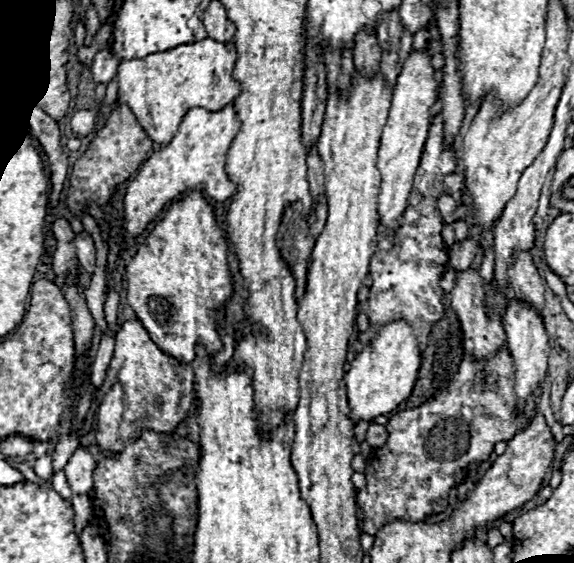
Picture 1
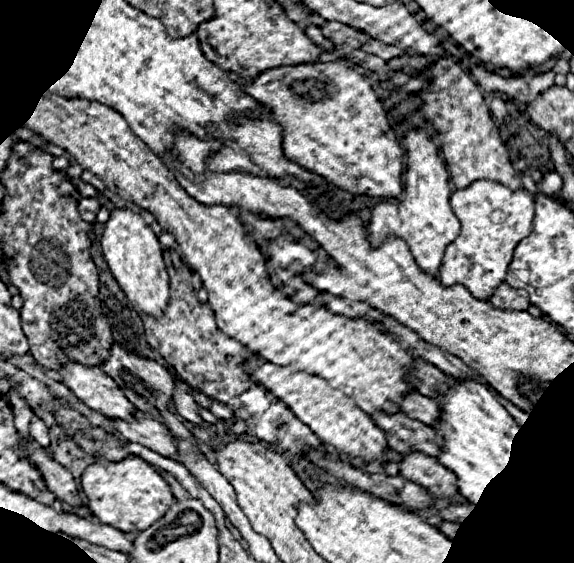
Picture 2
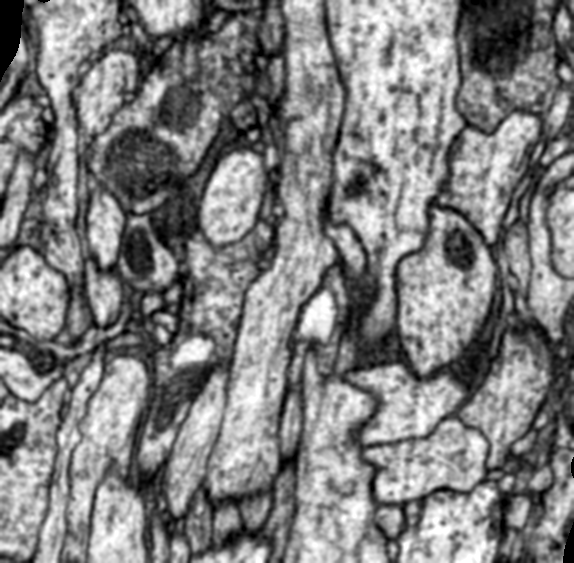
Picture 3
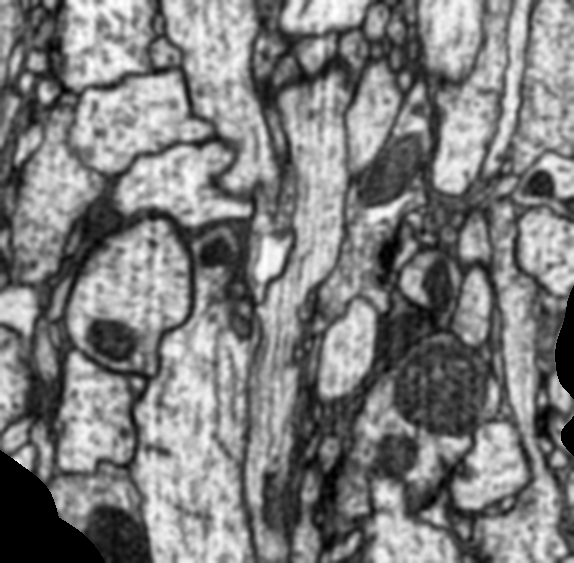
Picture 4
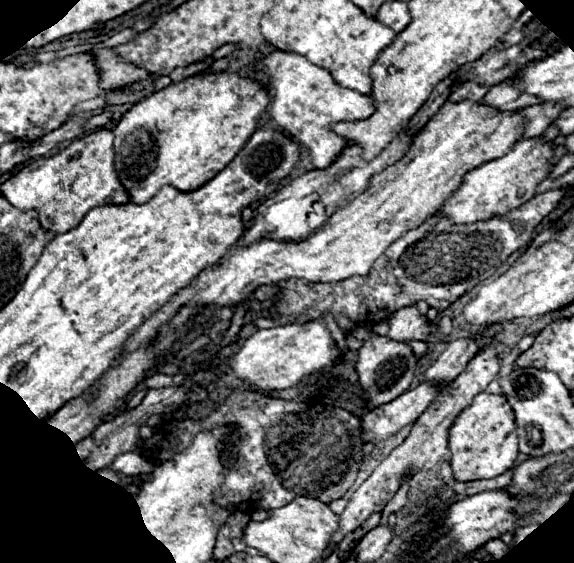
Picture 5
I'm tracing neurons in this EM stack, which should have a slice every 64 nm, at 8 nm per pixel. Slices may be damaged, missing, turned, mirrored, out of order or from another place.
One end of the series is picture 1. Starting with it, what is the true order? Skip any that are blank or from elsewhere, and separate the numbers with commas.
1, 2, 3, 4, 5

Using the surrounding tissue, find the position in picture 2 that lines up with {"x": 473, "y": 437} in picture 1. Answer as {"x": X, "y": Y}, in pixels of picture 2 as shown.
{"x": 41, "y": 285}

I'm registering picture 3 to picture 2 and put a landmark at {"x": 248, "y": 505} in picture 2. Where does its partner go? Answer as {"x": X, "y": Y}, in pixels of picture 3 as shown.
{"x": 93, "y": 401}

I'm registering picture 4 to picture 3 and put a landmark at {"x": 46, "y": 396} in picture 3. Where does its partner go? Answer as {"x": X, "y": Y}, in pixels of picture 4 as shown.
{"x": 533, "y": 155}

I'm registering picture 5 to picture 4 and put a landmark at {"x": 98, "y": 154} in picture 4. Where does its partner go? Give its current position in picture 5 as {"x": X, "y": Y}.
{"x": 276, "y": 24}

